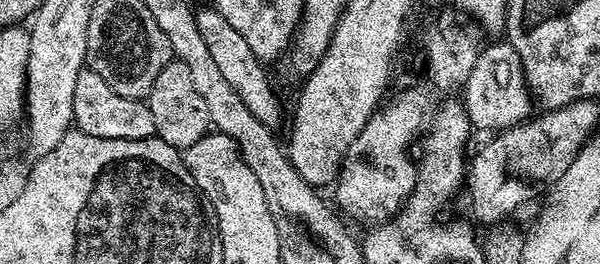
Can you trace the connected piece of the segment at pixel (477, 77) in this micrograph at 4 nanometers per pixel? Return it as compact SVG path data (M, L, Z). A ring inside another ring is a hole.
M491 41L488 47L486 44L480 50L473 65L473 73L469 73L461 94L463 110L466 111L472 128L478 130L480 127L483 131L491 131L490 133L506 131L508 127L516 127L524 122L532 114L533 96L523 75L521 57L517 57L517 49L513 49L513 45L506 41Z

